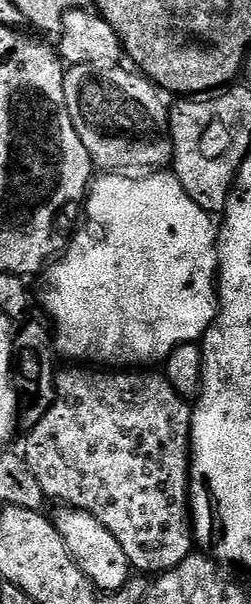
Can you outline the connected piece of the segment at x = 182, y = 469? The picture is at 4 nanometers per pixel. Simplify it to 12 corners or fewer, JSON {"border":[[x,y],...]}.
{"border":[[60,368],[26,430],[44,498],[132,570],[193,552],[192,406],[155,371]]}

